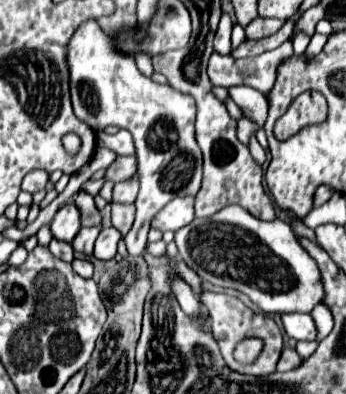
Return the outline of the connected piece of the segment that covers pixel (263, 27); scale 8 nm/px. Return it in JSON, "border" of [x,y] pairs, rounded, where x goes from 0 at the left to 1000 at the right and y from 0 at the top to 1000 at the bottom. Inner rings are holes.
{"border":[[[740,46],[728,51],[728,61],[717,61],[711,76],[711,96],[720,102],[751,102],[801,81],[827,51],[806,51],[795,46]]]}

